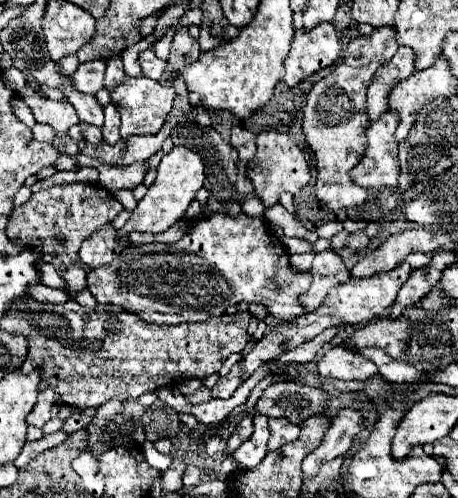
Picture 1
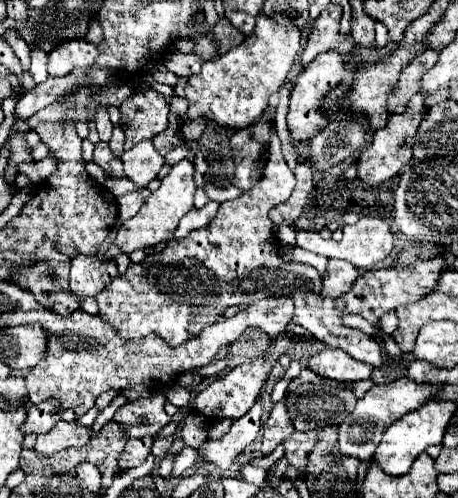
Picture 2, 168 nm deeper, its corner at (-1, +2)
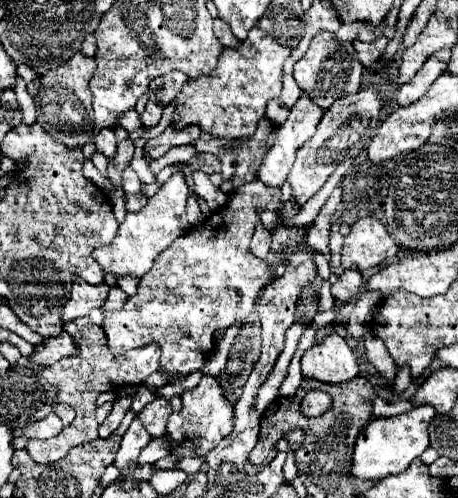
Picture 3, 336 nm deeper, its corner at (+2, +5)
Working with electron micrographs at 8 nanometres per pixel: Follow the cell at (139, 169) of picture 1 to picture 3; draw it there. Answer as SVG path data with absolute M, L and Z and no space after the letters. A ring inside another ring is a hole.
M186 144L186 146L178 146L178 148L172 148L172 150L168 150L162 158L158 158L158 160L148 160L148 164L150 164L150 168L158 174L162 168L166 168L166 166L170 166L170 164L176 164L176 162L190 162L190 158L196 154L196 150L194 150L194 146L192 144Z

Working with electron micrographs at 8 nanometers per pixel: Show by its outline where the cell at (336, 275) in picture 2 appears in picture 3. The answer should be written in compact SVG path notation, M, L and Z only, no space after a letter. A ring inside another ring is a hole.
M344 270L344 274L338 276L338 280L332 284L332 296L342 302L350 302L362 292L362 288L364 276L358 270Z

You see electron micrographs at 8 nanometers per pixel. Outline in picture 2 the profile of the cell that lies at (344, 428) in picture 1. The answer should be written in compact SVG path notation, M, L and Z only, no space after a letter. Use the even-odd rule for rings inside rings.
M405 377L395 379L387 385L375 385L371 387L355 405L355 409L347 415L343 423L339 423L339 437L337 437L337 449L343 455L353 455L357 459L371 459L377 445L381 443L383 433L387 427L391 427L399 417L403 417L409 411L415 411L425 401L429 401L439 391L437 385L417 385Z

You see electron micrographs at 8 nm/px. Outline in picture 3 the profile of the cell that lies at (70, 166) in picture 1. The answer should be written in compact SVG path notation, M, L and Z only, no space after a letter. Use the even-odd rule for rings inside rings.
M146 104L146 110L144 110L144 114L142 114L142 122L144 122L144 126L146 128L152 128L152 126L156 126L158 122L160 122L160 118L162 118L163 106L158 106L158 104Z

